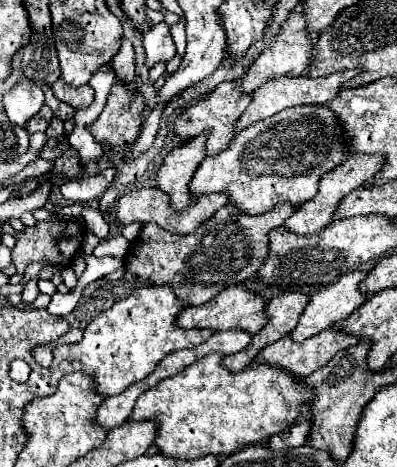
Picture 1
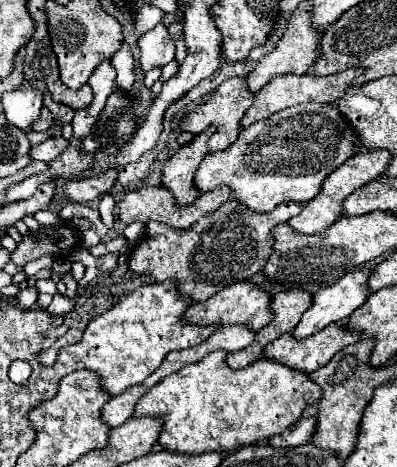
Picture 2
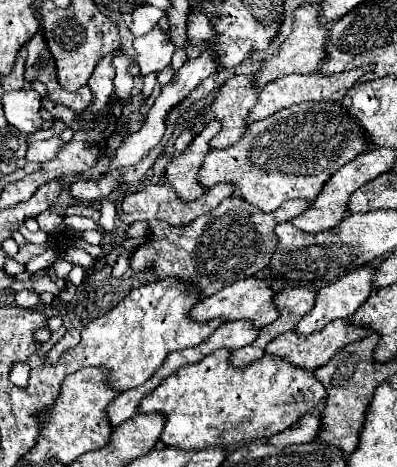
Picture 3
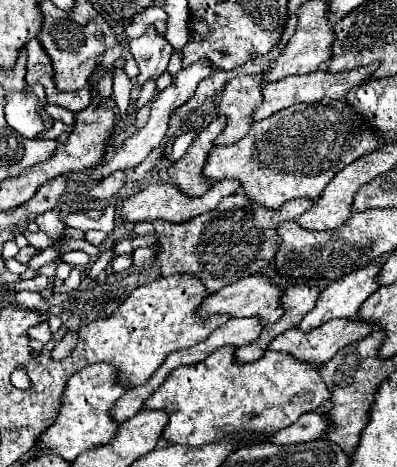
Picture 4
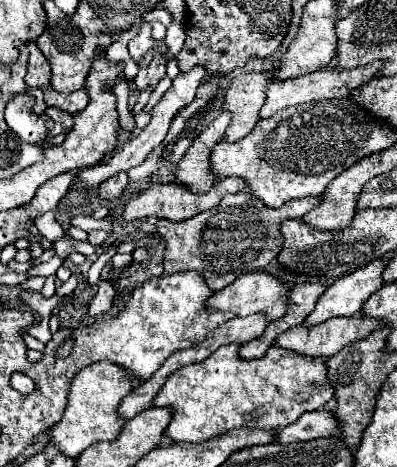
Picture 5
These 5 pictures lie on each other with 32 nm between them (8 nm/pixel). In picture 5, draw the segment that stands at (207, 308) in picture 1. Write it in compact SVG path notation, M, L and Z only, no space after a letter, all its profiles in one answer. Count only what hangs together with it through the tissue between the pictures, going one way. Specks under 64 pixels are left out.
M258 270L258 272L248 272L240 278L236 278L236 282L232 282L228 288L216 292L210 300L208 300L208 308L214 310L230 310L236 316L250 316L254 312L262 312L268 316L268 320L278 320L286 314L288 310L288 284L274 278L272 274Z

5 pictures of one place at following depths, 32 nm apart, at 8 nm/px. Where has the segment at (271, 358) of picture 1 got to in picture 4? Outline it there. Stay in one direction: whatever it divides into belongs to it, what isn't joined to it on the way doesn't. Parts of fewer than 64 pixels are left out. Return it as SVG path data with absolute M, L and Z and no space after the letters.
M334 318L310 332L302 332L300 328L290 328L286 330L284 334L276 336L272 340L272 344L268 346L268 350L282 350L282 352L288 352L292 356L296 356L298 360L306 360L306 362L326 362L330 360L338 350L342 350L344 346L352 344L352 342L358 342L362 338L366 338L370 332L374 330L374 324L368 322L368 320L352 320L352 318Z

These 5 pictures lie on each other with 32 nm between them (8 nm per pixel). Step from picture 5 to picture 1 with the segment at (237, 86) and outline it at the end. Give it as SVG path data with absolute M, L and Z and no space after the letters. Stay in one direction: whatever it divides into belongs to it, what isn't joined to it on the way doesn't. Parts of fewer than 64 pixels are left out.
M232 80L232 82L222 82L206 100L198 102L196 106L188 108L184 114L180 114L176 120L174 120L174 132L180 136L180 138L194 138L198 136L200 132L204 130L210 130L210 138L206 142L206 153L208 156L214 156L221 151L224 151L229 143L236 136L236 120L242 116L242 112L250 106L252 102L252 94L246 94L242 90L236 88L238 86L238 80Z

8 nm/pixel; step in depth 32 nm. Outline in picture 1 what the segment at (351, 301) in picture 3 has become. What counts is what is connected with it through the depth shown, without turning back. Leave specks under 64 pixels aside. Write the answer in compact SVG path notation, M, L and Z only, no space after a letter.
M354 270L340 278L336 284L314 292L306 306L306 312L300 316L298 326L290 334L292 340L304 342L320 330L346 320L346 316L350 316L366 300L366 294L360 290L360 282L364 278L366 272Z

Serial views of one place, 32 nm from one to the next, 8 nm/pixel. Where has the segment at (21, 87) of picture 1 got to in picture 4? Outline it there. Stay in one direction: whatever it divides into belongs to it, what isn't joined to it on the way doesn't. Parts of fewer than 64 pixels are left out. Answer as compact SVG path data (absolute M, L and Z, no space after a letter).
M22 90L22 92L12 92L6 96L6 122L10 128L14 128L20 136L24 138L38 138L46 128L42 124L42 118L36 112L38 98L36 94Z

